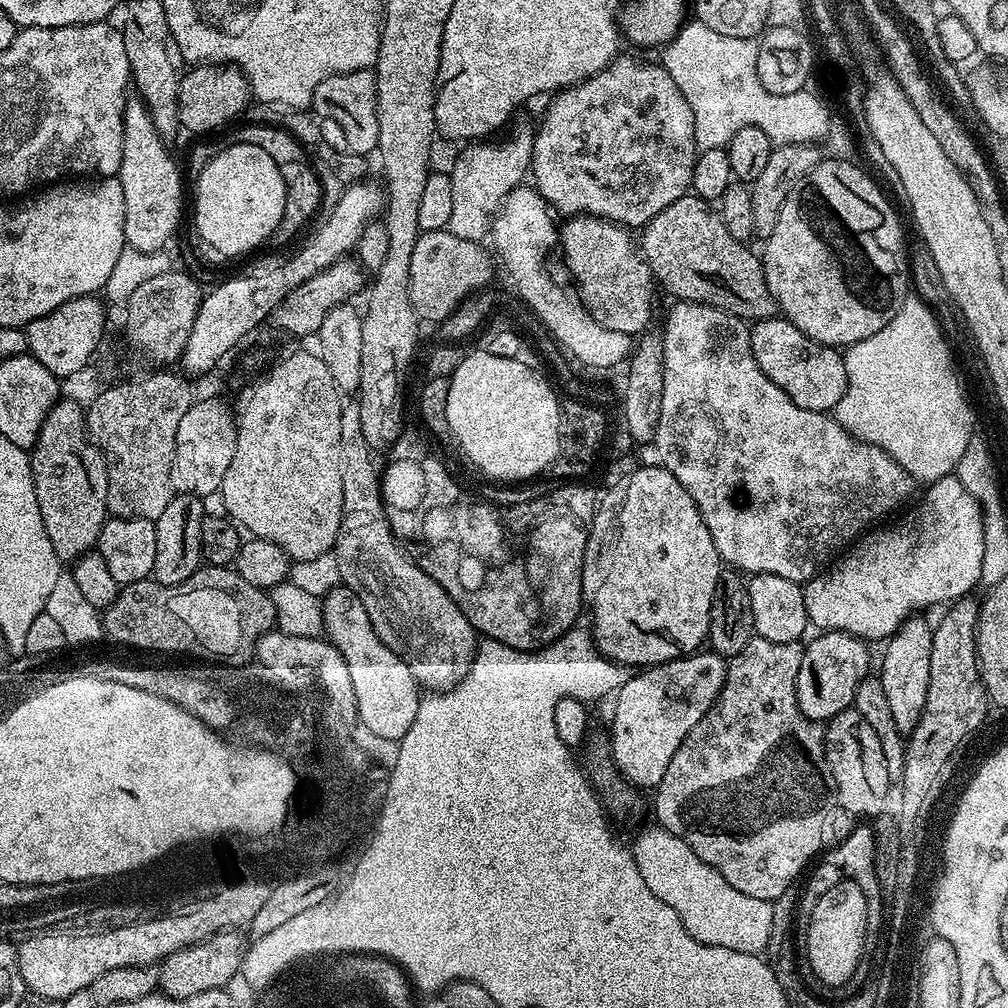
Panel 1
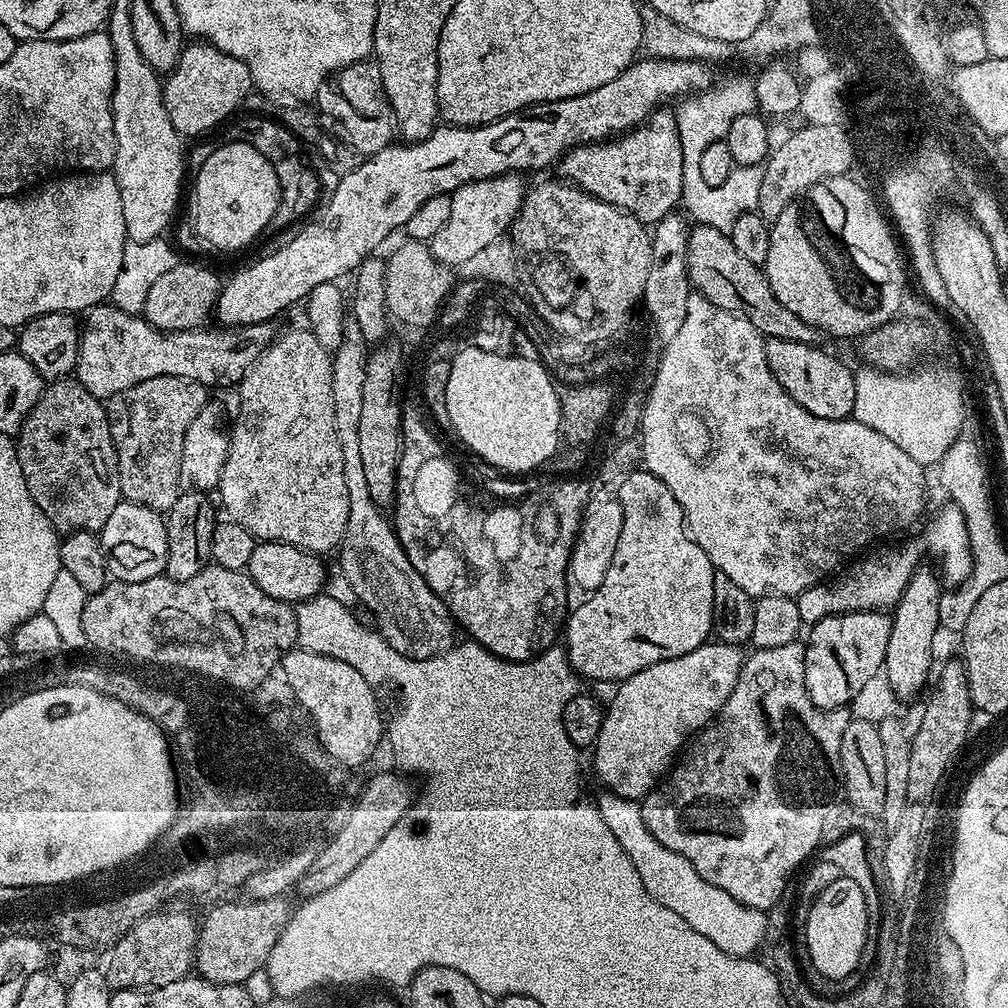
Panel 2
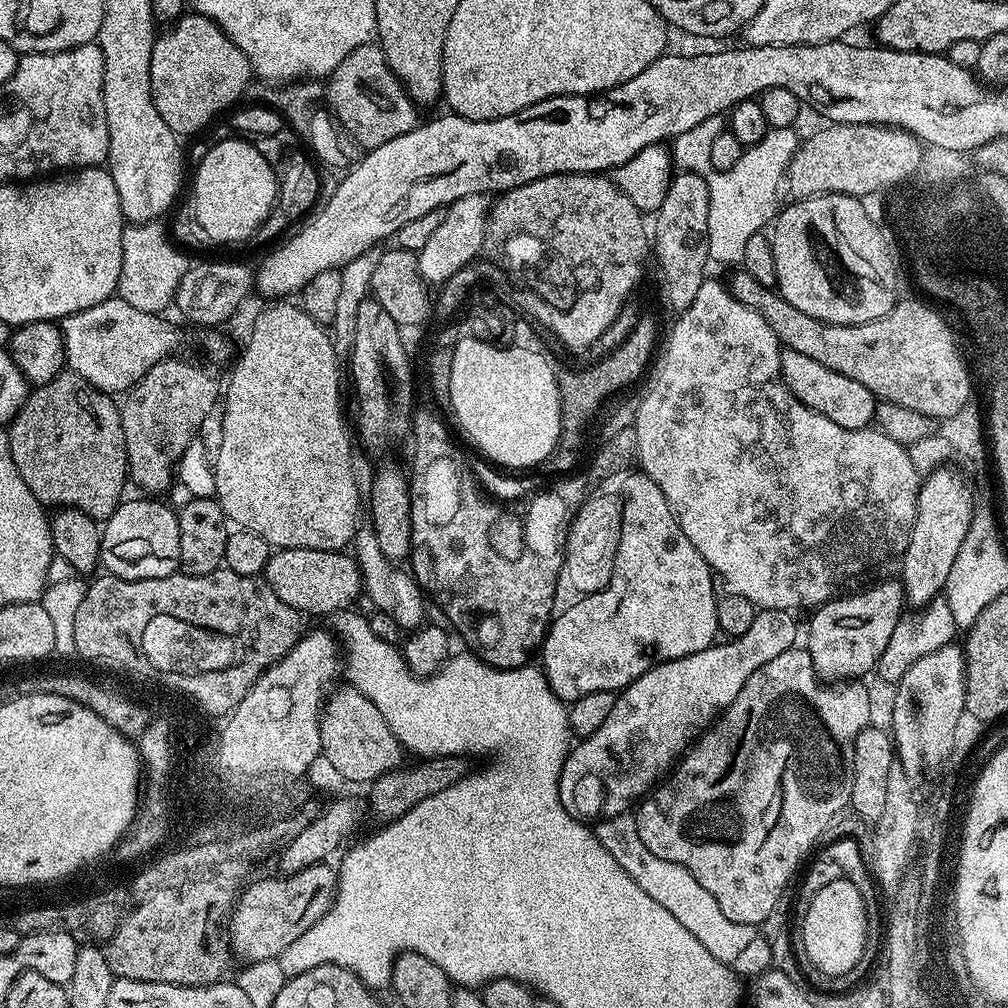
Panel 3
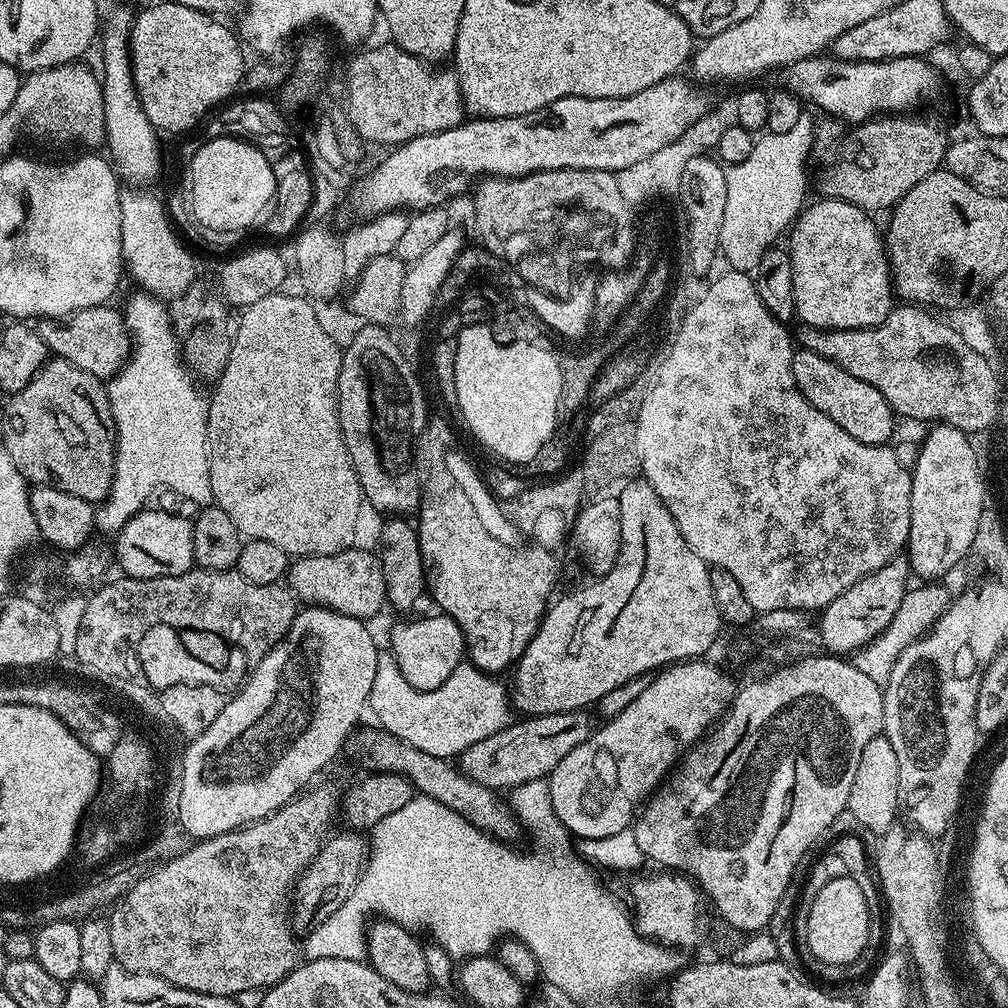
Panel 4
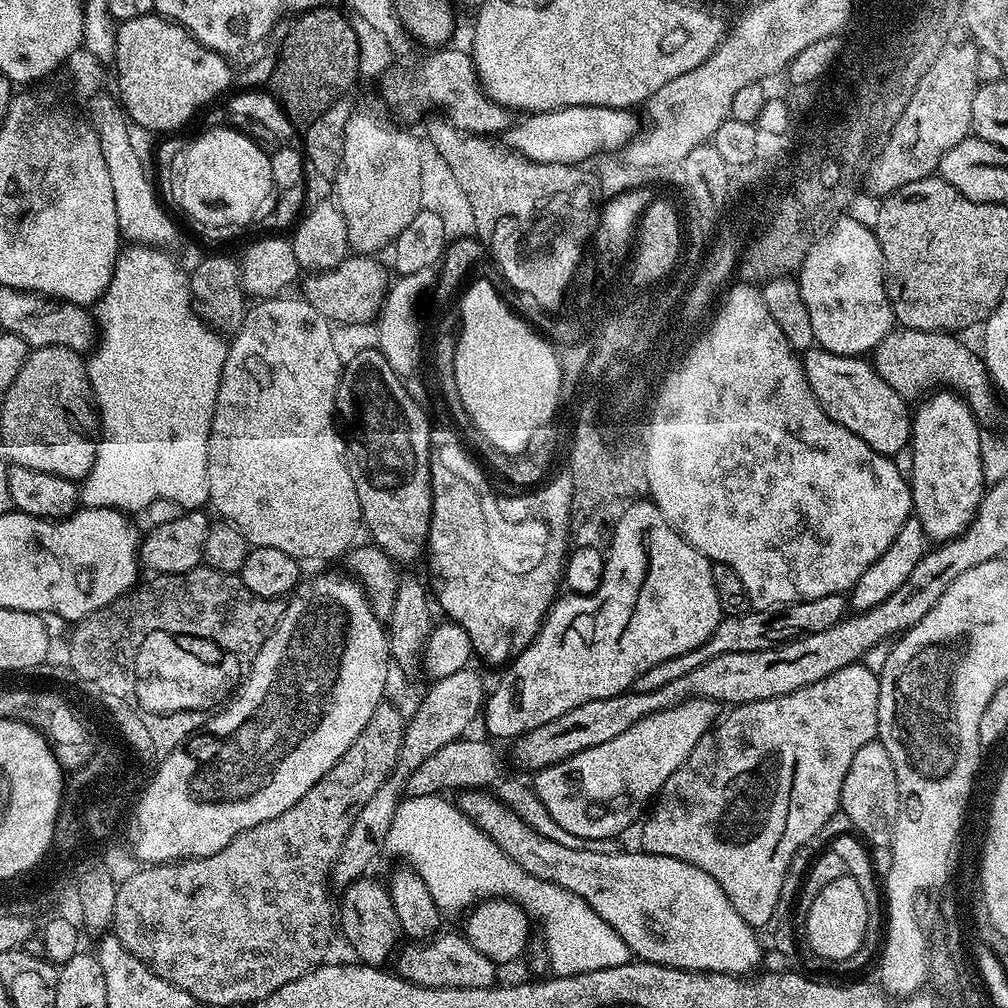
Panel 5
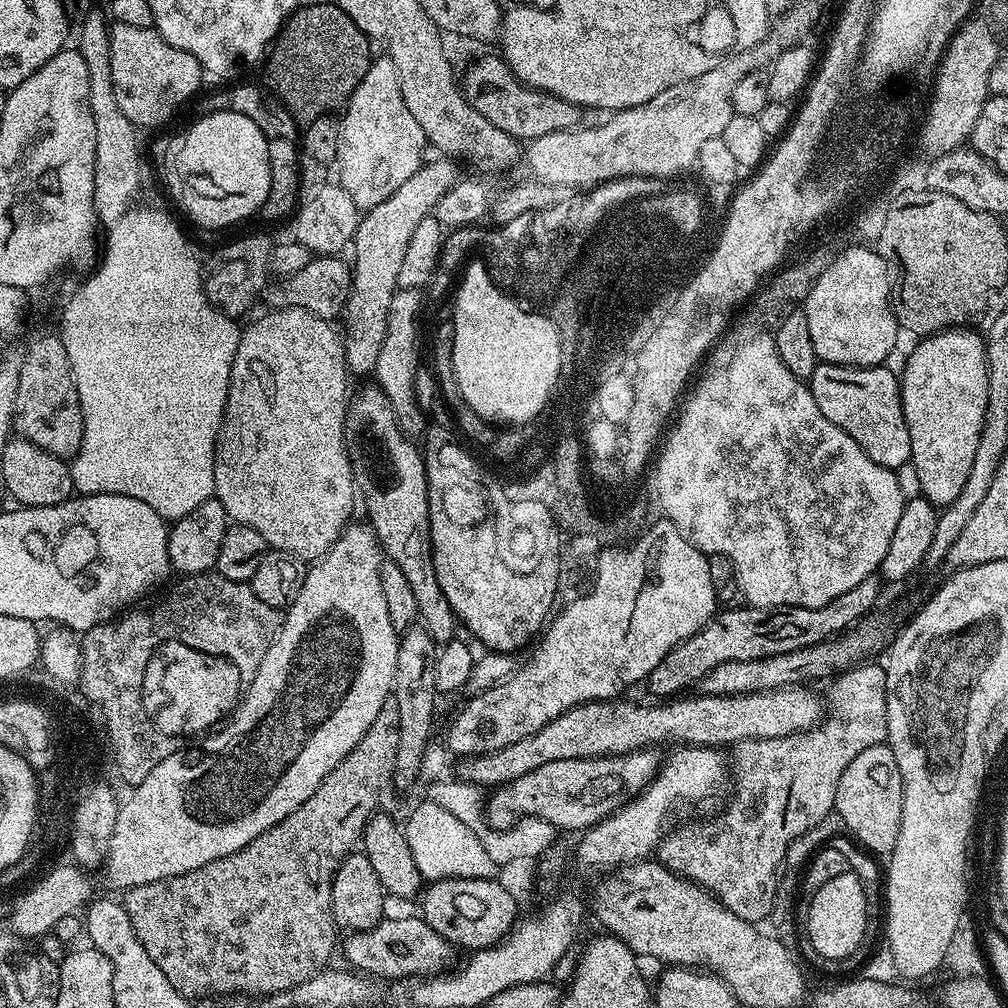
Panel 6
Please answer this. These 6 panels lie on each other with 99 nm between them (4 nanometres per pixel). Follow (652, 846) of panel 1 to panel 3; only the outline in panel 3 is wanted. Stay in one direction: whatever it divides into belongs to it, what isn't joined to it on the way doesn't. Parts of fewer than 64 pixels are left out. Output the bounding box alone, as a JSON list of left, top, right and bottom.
[594,814,758,966]

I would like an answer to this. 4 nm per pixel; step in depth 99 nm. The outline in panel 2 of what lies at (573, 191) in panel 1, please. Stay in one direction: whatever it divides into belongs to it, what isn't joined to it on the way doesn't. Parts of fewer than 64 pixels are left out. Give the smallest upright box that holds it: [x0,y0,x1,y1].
[558,110,682,226]

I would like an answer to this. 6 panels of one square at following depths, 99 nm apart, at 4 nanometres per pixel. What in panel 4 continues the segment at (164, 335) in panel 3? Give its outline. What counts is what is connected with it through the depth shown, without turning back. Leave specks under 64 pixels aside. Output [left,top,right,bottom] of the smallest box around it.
[35,304,132,381]

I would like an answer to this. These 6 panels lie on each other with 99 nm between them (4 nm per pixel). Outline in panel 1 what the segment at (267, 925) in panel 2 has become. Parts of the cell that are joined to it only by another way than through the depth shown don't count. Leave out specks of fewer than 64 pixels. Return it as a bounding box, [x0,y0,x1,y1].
[158,930,246,1000]

